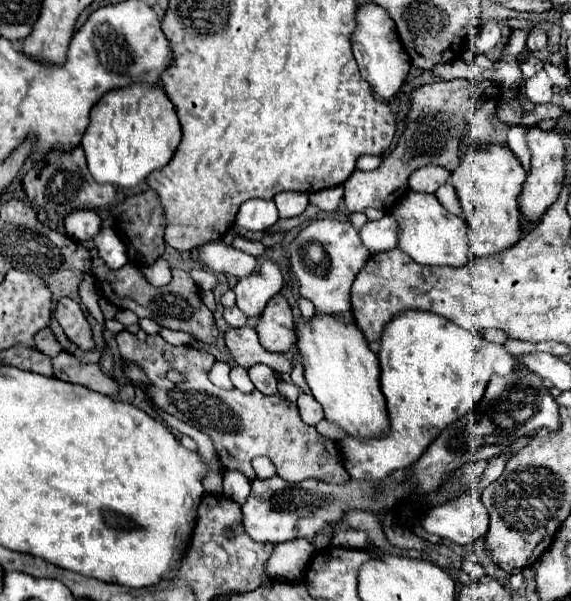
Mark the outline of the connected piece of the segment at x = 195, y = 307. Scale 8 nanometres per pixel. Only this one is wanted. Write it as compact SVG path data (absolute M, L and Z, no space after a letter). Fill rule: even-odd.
M127 263L121 269L105 269L105 275L101 277L101 285L105 295L115 303L119 309L131 309L139 317L155 317L155 321L161 327L185 331L193 335L197 341L207 345L217 345L217 327L213 313L203 305L199 297L199 287L191 281L189 273L183 269L173 269L173 279L169 285L153 287L145 275L141 275L139 267L133 263Z

